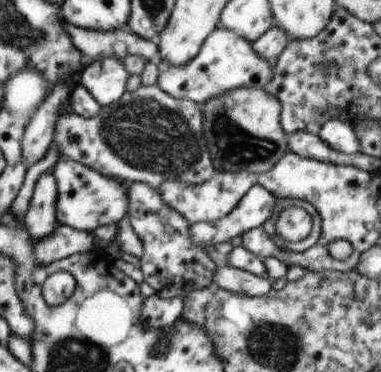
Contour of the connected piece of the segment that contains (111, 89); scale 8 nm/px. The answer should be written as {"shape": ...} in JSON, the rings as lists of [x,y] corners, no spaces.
{"shape":[[[104,57],[82,67],[76,81],[100,107],[108,107],[122,99],[128,77],[130,73],[124,69],[122,61],[116,57]]]}

